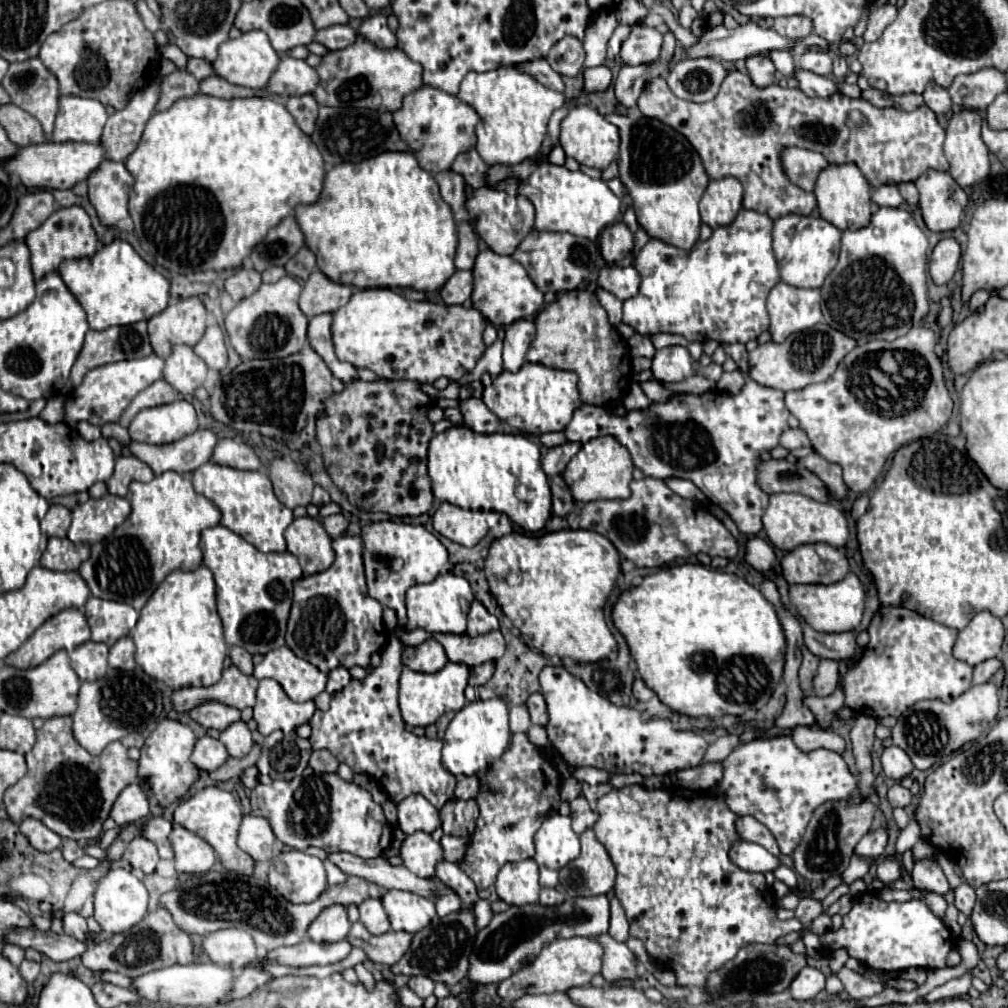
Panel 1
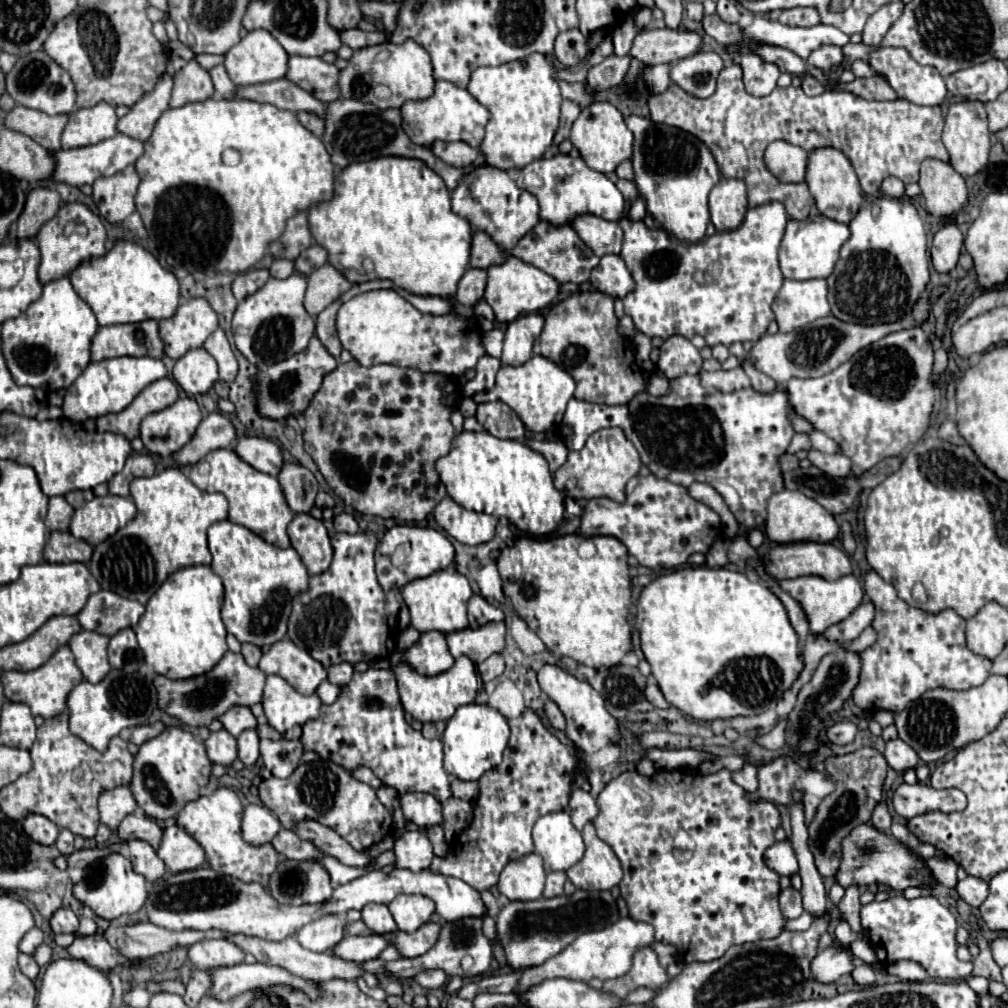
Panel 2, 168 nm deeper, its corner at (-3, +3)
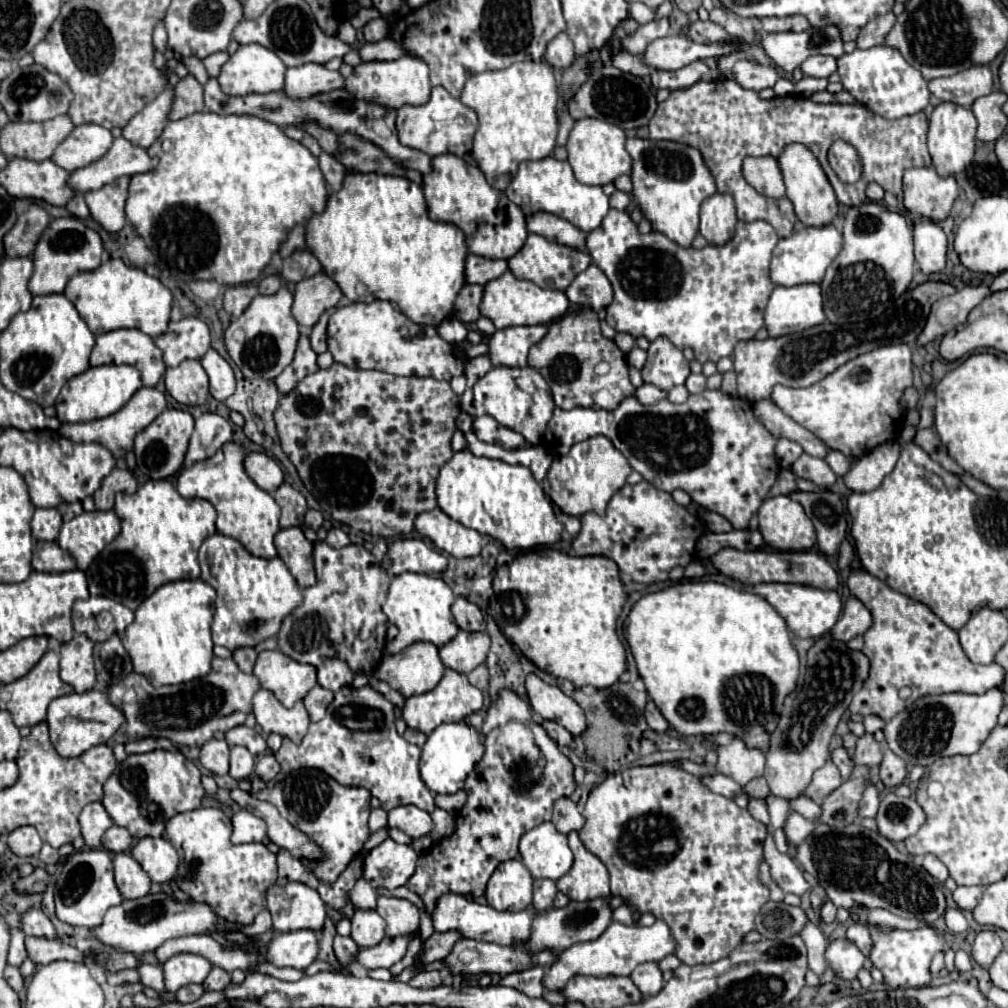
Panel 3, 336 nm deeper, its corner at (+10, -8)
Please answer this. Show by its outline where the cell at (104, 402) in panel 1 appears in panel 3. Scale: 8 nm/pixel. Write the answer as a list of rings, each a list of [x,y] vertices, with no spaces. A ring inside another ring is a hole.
[[[101,365],[89,367],[87,371],[75,375],[61,389],[55,411],[61,423],[87,423],[93,419],[103,419],[117,413],[137,389],[141,389],[141,373],[131,365]]]

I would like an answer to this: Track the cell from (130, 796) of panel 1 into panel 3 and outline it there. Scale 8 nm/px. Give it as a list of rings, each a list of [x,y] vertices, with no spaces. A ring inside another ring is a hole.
[[[93,801],[87,807],[83,807],[79,815],[79,823],[81,823],[81,833],[83,833],[87,847],[97,849],[101,847],[103,833],[113,825],[113,819],[109,817],[101,801]]]

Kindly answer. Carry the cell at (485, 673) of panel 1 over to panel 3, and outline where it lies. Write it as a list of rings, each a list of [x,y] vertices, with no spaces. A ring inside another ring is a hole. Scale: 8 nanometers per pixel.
[[[479,665],[477,669],[473,669],[467,677],[469,677],[469,683],[475,685],[477,689],[485,689],[489,685],[489,671],[485,665]]]

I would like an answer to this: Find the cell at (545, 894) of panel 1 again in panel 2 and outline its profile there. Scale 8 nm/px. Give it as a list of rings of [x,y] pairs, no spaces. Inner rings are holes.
[[[550,872],[546,876],[546,888],[544,888],[544,896],[560,896],[564,892],[564,882],[566,882],[566,872]]]

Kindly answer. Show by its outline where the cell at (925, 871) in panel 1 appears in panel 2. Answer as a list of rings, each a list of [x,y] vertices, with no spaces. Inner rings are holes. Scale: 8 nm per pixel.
[[[932,856],[932,858],[928,858],[926,860],[926,864],[928,864],[928,868],[932,870],[932,874],[934,874],[934,878],[940,882],[940,884],[944,884],[944,886],[948,886],[948,888],[954,888],[956,886],[956,870],[958,870],[958,864],[952,860],[952,858],[936,858],[936,856]]]

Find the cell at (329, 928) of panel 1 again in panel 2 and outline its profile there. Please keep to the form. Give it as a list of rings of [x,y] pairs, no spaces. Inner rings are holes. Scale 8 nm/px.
[[[334,914],[316,918],[312,920],[312,924],[306,924],[304,928],[300,928],[300,932],[296,932],[296,940],[310,952],[332,950],[342,938],[344,922]]]

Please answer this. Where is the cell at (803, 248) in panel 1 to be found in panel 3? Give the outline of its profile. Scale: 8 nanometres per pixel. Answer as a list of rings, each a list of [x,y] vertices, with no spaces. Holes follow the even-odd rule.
[[[833,225],[805,227],[787,239],[779,239],[779,243],[773,249],[773,259],[771,259],[773,285],[793,287],[801,283],[821,283],[825,269],[835,259],[835,255],[841,251],[841,243],[843,243],[841,233]]]

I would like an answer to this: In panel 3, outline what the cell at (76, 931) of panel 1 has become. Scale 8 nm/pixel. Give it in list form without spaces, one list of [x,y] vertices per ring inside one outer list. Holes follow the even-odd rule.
[[[29,909],[23,915],[23,933],[31,937],[45,937],[45,939],[55,939],[57,931],[49,917],[41,909]]]

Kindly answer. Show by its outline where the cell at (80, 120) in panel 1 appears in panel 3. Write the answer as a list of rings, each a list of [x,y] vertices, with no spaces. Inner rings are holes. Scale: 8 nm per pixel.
[[[83,123],[77,125],[71,135],[55,149],[51,161],[67,171],[73,171],[103,157],[111,143],[113,135],[109,129],[97,123]]]

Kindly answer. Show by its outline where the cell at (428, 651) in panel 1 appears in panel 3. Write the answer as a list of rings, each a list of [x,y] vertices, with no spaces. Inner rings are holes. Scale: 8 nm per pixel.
[[[413,643],[397,655],[387,655],[375,669],[375,677],[389,683],[403,697],[431,691],[445,673],[433,643]]]

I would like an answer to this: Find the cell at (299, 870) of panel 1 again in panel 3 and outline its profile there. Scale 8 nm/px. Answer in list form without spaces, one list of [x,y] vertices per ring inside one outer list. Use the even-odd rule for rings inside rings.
[[[305,883],[271,885],[265,891],[265,905],[273,917],[275,931],[297,931],[297,929],[323,929],[325,903],[319,893]]]

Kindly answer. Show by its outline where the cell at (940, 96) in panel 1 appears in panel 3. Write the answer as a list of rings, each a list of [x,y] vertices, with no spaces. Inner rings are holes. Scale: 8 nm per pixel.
[[[871,47],[871,49],[855,49],[853,53],[845,53],[841,55],[841,59],[837,59],[839,65],[839,75],[841,75],[841,83],[843,87],[867,109],[875,111],[877,115],[889,117],[889,119],[899,119],[905,115],[915,115],[919,111],[923,111],[929,103],[929,89],[927,89],[927,81],[919,75],[919,71],[915,71],[901,55],[899,51],[891,49],[891,47]]]

